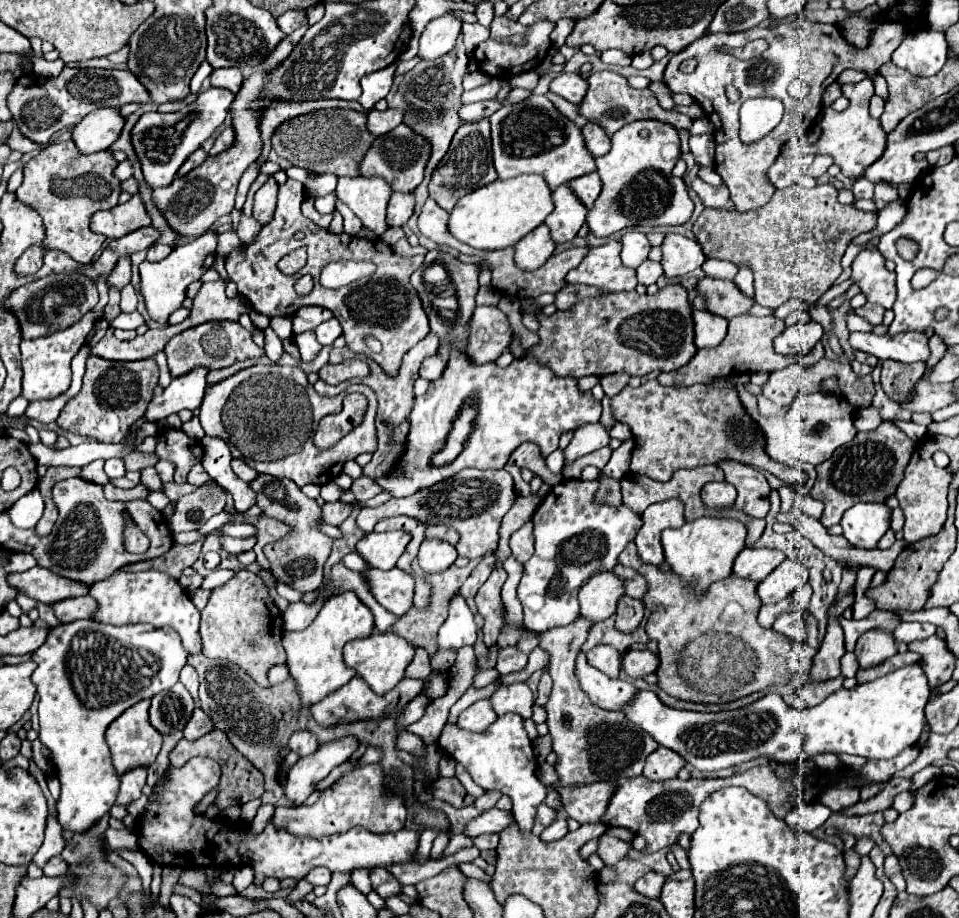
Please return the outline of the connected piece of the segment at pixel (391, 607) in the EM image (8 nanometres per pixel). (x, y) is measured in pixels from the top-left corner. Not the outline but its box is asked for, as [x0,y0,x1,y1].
[364,568,414,616]

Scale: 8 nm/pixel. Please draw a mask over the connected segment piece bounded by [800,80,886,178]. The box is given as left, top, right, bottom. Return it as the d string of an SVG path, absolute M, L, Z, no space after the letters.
M862 80L858 84L842 84L842 94L850 100L848 110L844 112L834 112L834 110L824 110L820 116L820 128L822 136L818 138L816 144L804 144L800 146L802 152L820 152L820 154L830 154L834 158L834 164L842 168L842 174L848 178L860 178L864 170L882 156L886 150L886 132L880 126L880 120L874 120L868 114L868 98L875 94L874 84L870 80Z

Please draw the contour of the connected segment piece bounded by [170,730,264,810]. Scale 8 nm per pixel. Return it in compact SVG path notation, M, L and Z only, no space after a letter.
M212 730L212 732L208 732L208 736L202 736L194 742L182 738L178 742L178 746L170 752L170 764L172 766L184 766L194 756L208 756L208 758L216 760L222 766L222 778L220 778L220 784L218 784L220 792L218 792L216 802L214 802L220 810L224 810L228 806L236 806L236 804L246 804L248 800L260 798L264 794L264 776L262 776L262 772L258 772L258 768L254 768L254 764L250 764L250 760L246 760L230 744L230 740L224 736L222 730Z

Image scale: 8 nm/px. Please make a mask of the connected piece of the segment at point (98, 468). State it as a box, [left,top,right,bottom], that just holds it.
[82,460,110,484]

